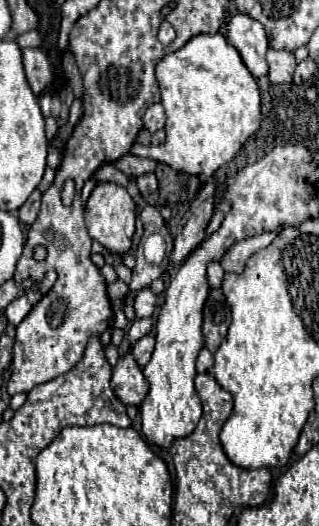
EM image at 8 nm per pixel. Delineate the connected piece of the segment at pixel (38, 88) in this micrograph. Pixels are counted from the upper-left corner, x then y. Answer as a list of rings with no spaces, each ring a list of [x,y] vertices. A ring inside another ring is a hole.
[[[25,48],[23,50],[23,64],[25,64],[25,74],[27,82],[33,90],[35,96],[43,92],[43,88],[51,82],[51,66],[43,50],[39,48]]]

